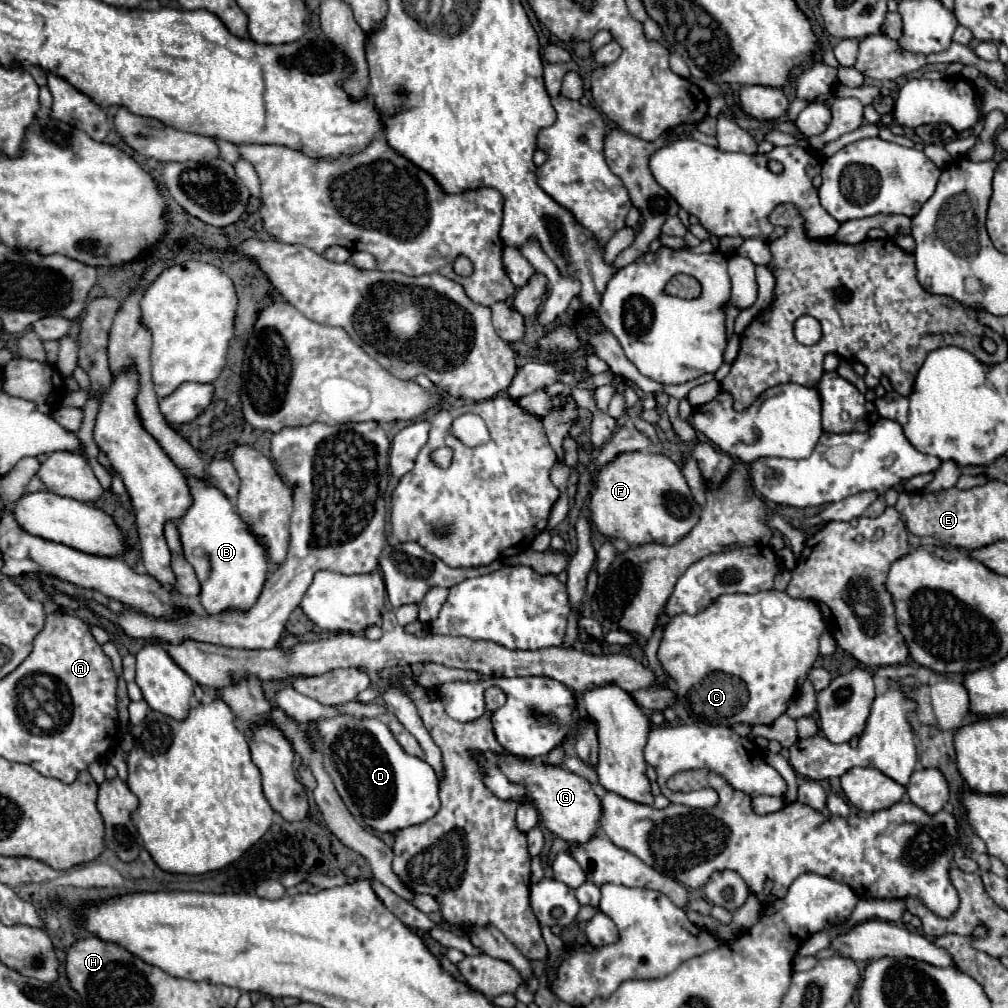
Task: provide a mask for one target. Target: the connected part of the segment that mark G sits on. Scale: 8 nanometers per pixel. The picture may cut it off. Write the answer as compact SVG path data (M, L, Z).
M478 752L474 754L484 784L500 800L514 800L518 804L532 802L538 810L542 824L566 842L588 842L598 832L600 822L600 800L592 792L588 780L564 770L562 766L552 766L536 758L518 758L512 754Z

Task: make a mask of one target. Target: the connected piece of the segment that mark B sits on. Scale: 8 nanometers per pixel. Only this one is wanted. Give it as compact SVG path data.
M188 480L188 484L190 484L194 502L188 508L188 512L184 514L184 518L178 520L178 530L180 530L184 556L190 562L190 566L194 568L196 578L200 582L200 602L208 616L218 616L226 610L246 612L256 604L256 600L260 598L260 592L264 588L264 580L266 580L266 572L268 572L268 560L266 560L264 546L252 536L252 532L248 530L248 526L244 524L240 514L232 508L230 500L214 484L192 484L192 480Z

